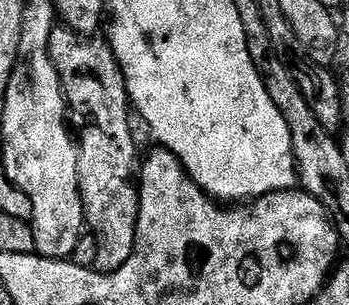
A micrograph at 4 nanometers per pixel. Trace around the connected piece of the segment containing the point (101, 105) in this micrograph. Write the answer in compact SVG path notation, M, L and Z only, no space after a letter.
M58 24L50 34L50 56L58 68L64 89L64 101L71 117L80 121L78 130L78 180L84 205L87 229L96 235L95 269L101 274L113 274L134 252L140 188L138 185L138 154L132 122L128 119L130 103L124 73L107 41L96 36L76 34Z

